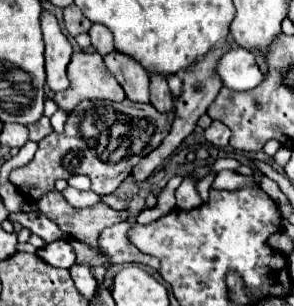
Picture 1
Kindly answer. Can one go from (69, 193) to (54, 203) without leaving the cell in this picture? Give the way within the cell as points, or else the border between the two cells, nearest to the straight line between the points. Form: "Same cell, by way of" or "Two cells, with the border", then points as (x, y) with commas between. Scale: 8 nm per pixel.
Two cells, with the border (62, 193), (63, 197), (73, 207), (76, 208), (85, 208), (102, 202)

